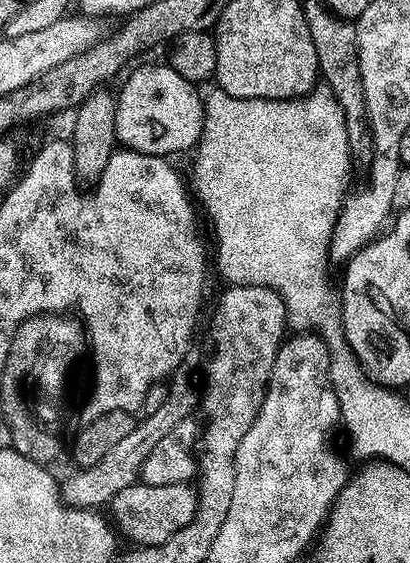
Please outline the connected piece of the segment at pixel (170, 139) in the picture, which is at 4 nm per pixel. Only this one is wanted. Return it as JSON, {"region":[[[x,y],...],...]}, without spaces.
{"region":[[[168,63],[136,66],[141,73],[141,146],[140,153],[150,153],[156,157],[168,158],[169,153],[192,150],[201,140],[201,132],[207,120],[207,105],[197,94],[198,86],[183,79]]]}

